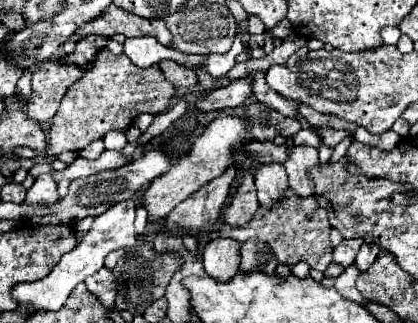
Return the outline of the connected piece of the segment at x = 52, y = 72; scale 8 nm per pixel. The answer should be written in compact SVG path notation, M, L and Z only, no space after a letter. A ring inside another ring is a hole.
M46 61L46 67L34 71L32 77L32 97L28 103L28 117L46 123L50 121L58 105L68 91L68 87L84 75L84 69L78 65L68 65L58 61Z

